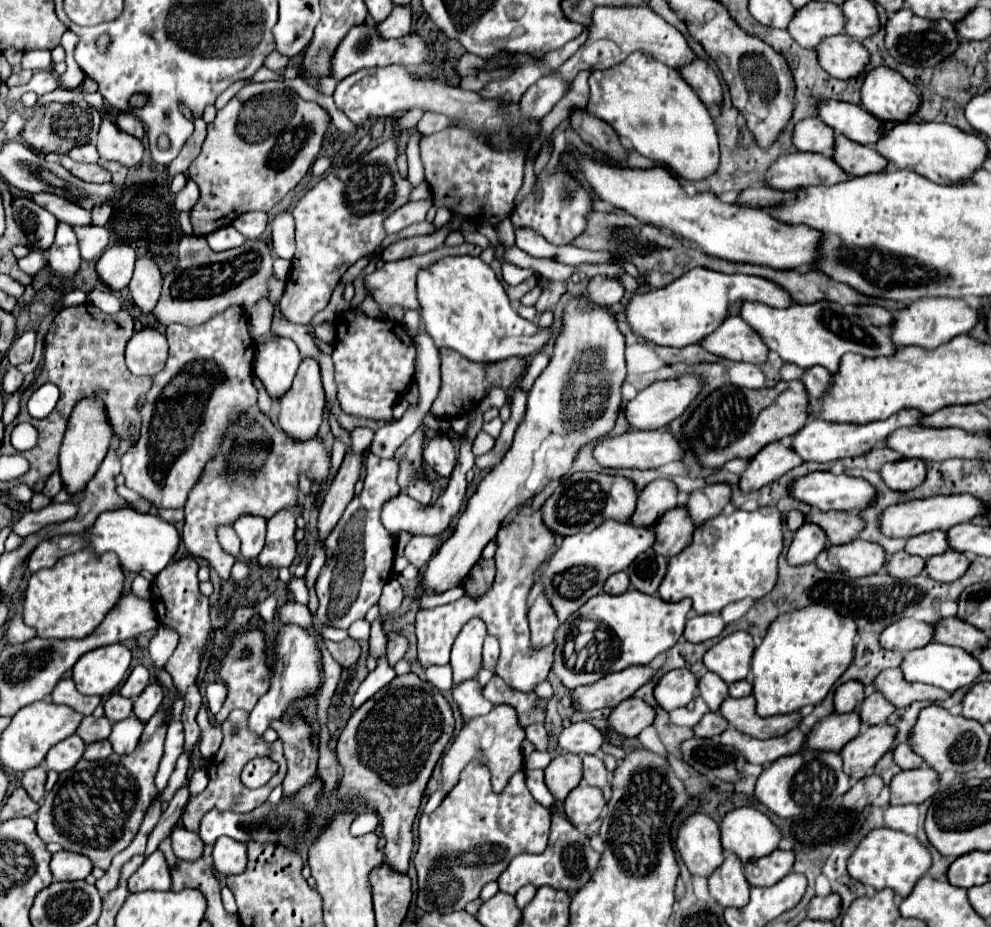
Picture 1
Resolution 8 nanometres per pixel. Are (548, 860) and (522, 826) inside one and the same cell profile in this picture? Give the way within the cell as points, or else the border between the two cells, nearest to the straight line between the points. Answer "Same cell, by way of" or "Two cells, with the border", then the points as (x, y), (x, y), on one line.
Two cells, with the border (497, 882), (503, 871), (507, 869), (515, 857), (522, 854), (539, 854), (545, 851), (552, 823), (550, 808)

